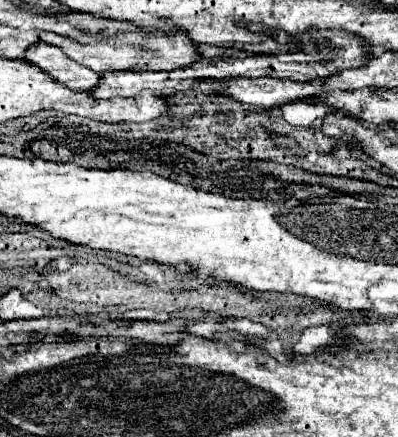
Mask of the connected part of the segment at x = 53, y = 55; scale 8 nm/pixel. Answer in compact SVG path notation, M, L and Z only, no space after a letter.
M34 43L26 51L26 61L44 69L56 81L62 81L74 91L90 91L100 83L100 75L70 59L62 49L48 43Z

